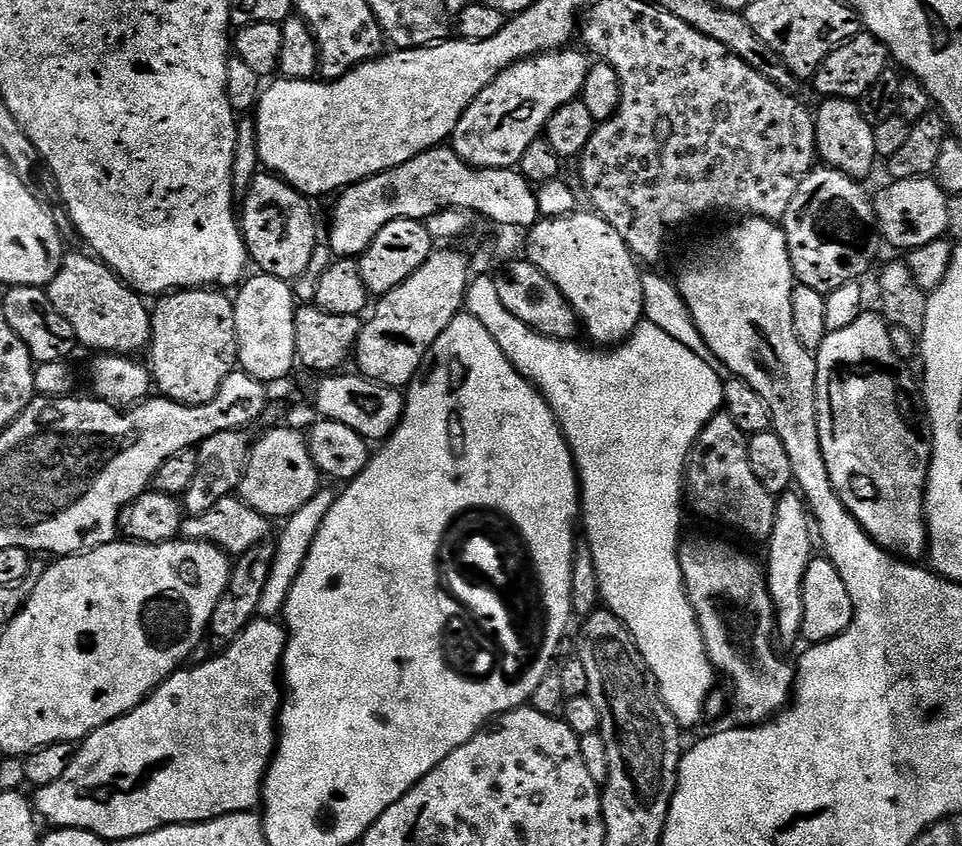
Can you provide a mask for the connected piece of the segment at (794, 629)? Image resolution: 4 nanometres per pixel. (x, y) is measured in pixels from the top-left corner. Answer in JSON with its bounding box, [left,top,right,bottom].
[766,490,814,644]

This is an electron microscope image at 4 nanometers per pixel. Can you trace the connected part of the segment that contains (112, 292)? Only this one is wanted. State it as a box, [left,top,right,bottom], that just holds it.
[46,251,152,357]

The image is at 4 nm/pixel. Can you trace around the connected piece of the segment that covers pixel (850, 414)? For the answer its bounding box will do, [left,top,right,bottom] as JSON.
[815,310,932,561]

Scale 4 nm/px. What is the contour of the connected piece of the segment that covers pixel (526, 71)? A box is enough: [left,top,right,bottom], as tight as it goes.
[450,51,590,168]

